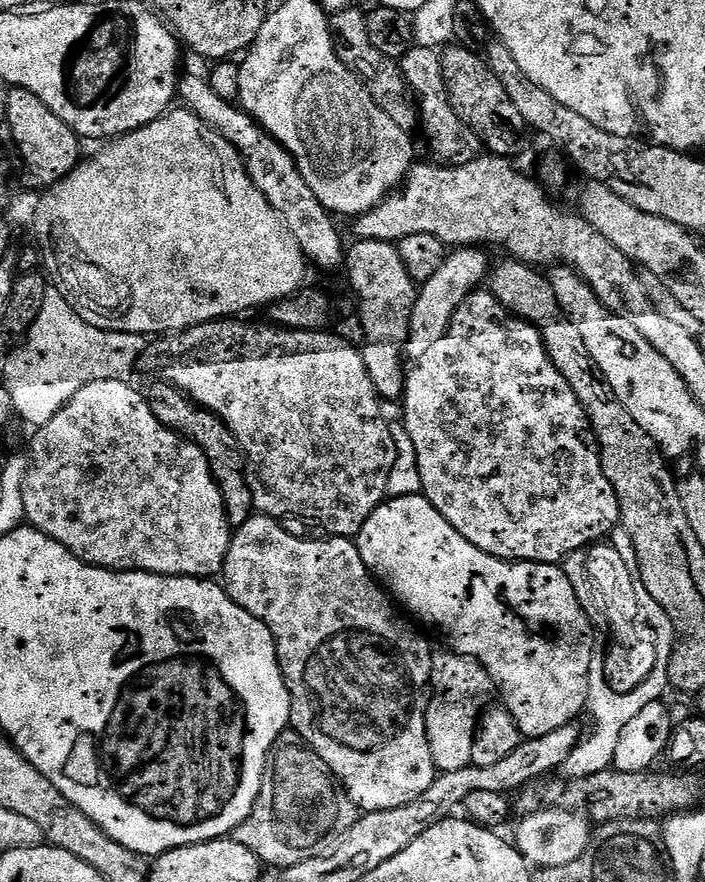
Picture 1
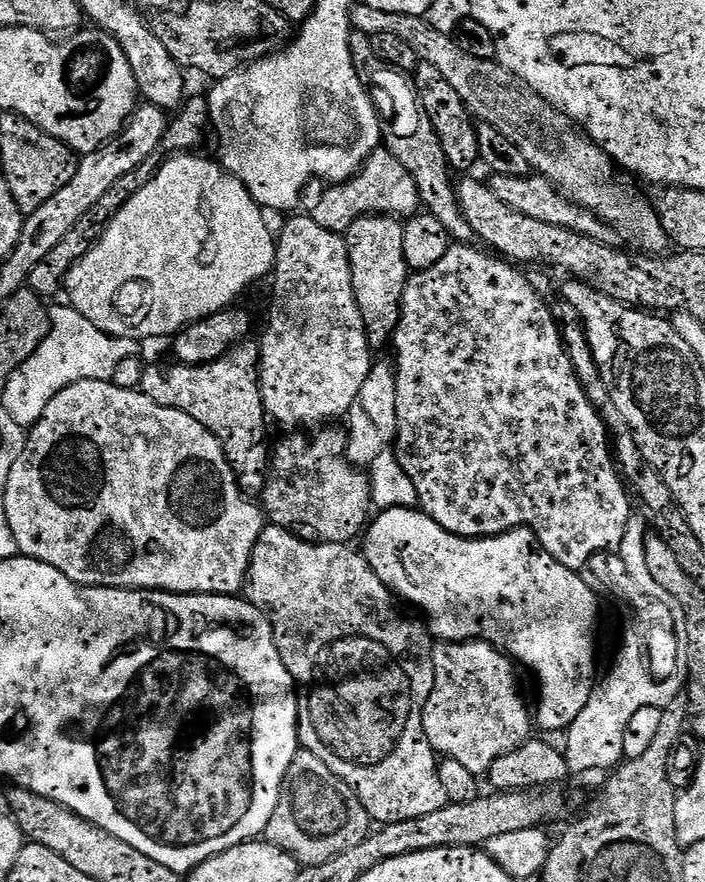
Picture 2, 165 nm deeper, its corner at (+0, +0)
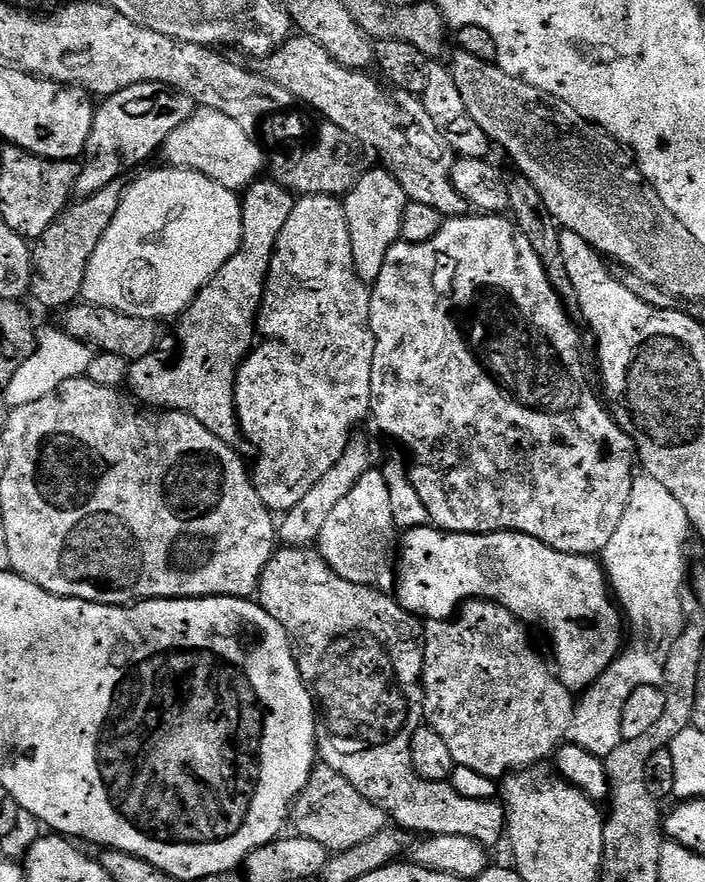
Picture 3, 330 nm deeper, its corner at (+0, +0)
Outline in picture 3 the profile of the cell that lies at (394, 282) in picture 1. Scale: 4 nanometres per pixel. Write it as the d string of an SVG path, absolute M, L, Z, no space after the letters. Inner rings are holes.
M372 166L346 193L342 203L346 226L350 226L350 250L354 250L356 273L365 284L371 286L375 284L378 274L382 274L386 254L390 254L400 240L402 214L406 214L406 206L410 203L408 195L406 190L402 190L402 182L398 182L392 172L383 166Z

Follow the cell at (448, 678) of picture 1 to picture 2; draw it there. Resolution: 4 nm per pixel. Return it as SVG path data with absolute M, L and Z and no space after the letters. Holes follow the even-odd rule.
M466 640L463 642L440 642L432 649L432 661L434 662L434 690L430 694L430 698L424 707L424 729L426 730L426 738L430 742L430 746L441 757L458 762L462 766L466 766L466 770L470 770L476 777L483 777L494 764L499 756L506 755L522 747L534 732L534 716L530 711L530 704L524 701L524 696L520 693L520 680L516 677L517 665L501 649L495 644L489 644L483 640Z

